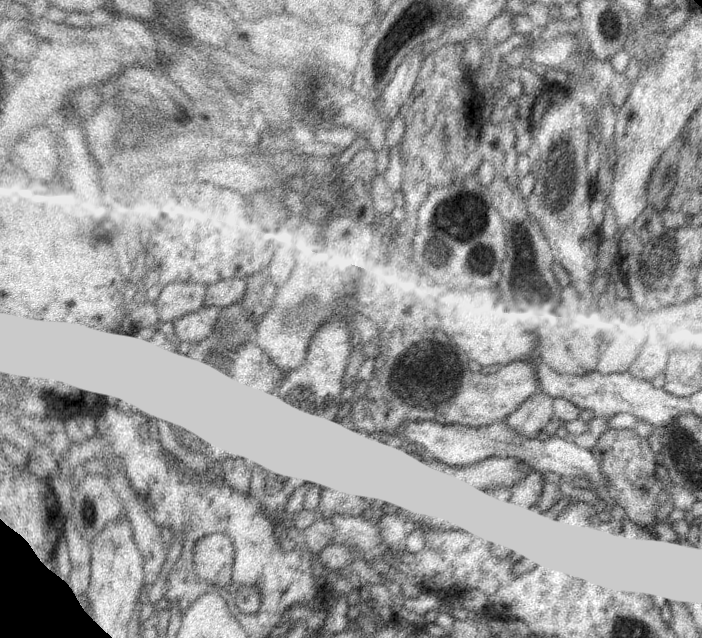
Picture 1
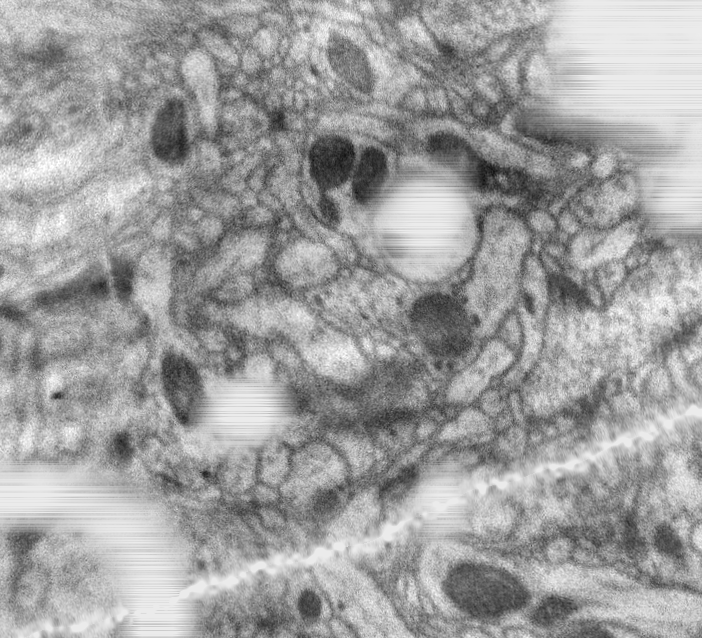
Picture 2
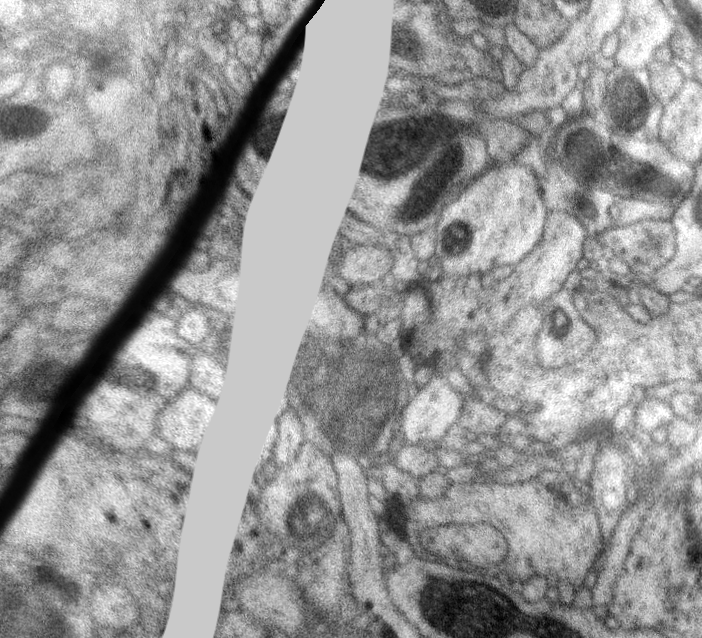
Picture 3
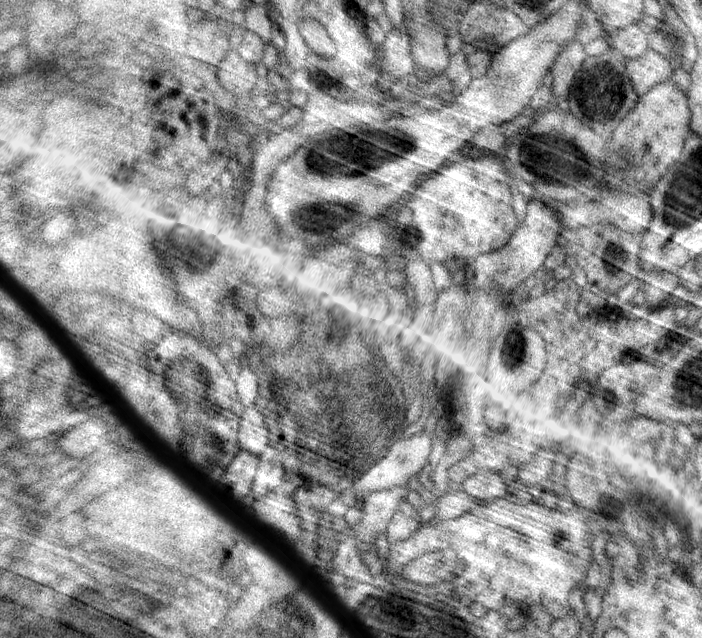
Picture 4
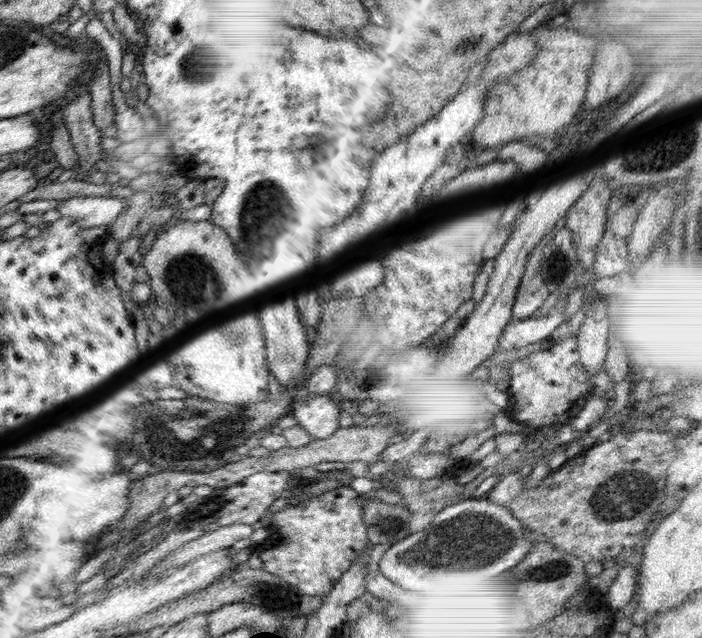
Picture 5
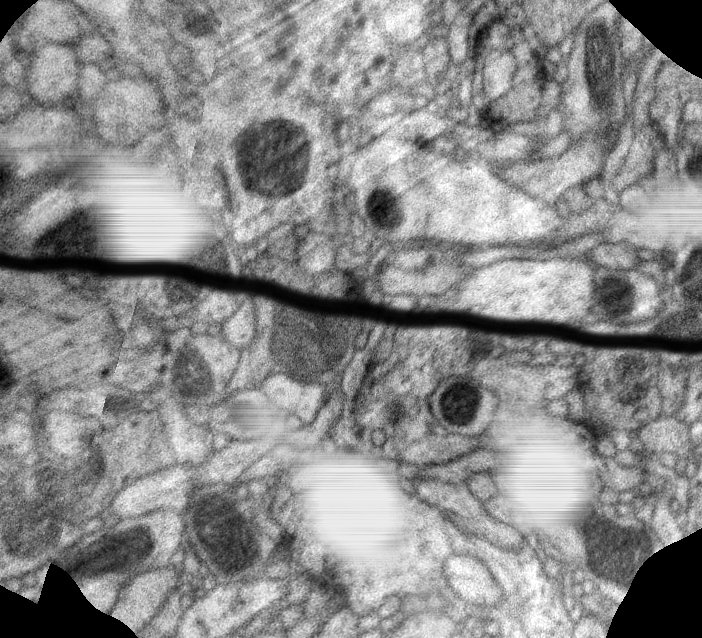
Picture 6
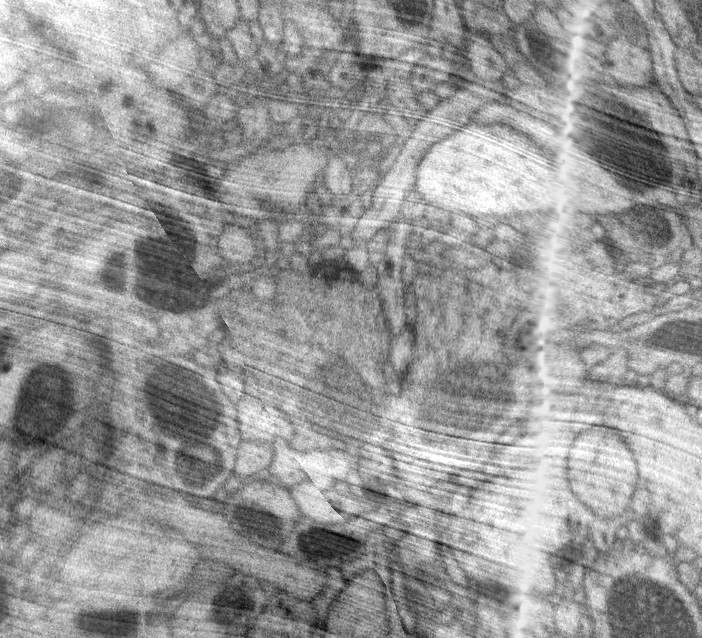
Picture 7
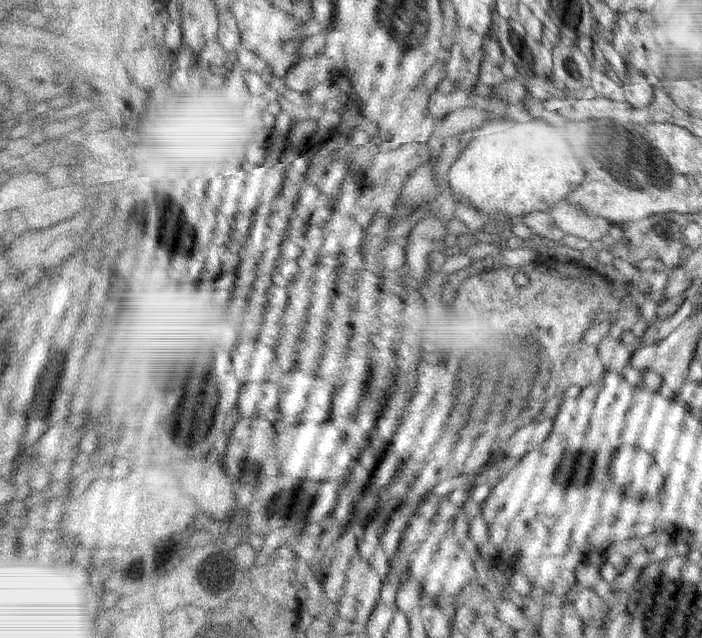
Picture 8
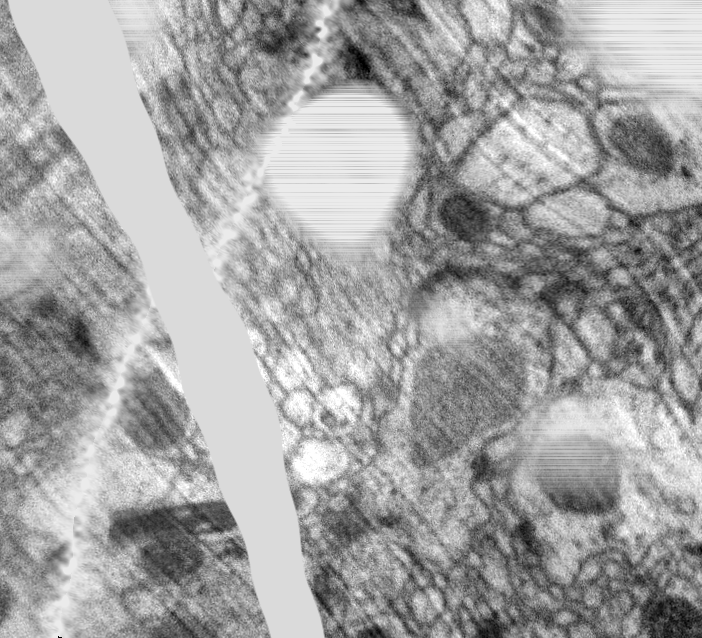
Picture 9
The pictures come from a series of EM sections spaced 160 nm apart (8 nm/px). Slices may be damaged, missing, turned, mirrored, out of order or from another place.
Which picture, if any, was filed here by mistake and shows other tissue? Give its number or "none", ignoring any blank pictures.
5

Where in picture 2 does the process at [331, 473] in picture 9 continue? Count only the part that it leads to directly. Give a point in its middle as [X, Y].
[498, 357]

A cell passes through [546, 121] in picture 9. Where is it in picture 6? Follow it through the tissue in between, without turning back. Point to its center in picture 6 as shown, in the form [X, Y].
[525, 302]

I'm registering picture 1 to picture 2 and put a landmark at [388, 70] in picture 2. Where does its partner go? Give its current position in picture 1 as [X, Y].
[573, 217]

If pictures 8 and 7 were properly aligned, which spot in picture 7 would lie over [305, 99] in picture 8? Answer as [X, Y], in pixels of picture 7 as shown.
[323, 83]

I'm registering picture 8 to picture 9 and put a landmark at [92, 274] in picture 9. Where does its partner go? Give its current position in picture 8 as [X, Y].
[143, 231]

